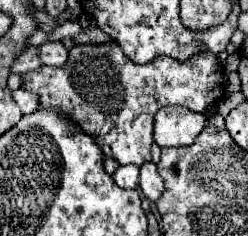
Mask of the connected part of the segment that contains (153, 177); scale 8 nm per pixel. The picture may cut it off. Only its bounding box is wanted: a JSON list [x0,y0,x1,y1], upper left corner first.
[138,162,164,202]

